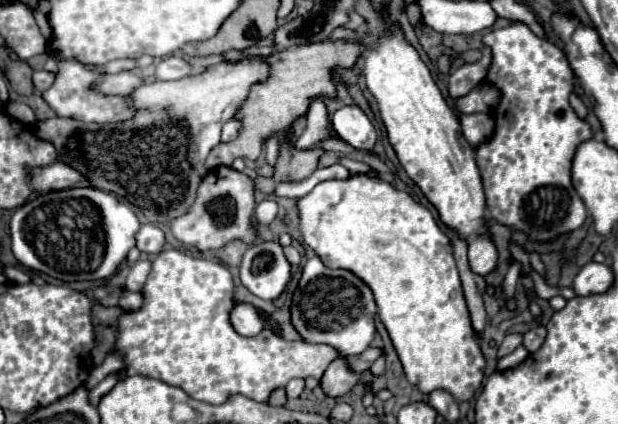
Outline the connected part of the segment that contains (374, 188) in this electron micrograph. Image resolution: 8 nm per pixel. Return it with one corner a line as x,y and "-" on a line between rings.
369,176
321,182
313,192
299,200
299,210
303,240
315,250
323,264
327,264
327,268
355,272
355,276
371,288
379,308
379,318
393,340
407,380
425,394
443,388
457,400
471,400
475,390
481,386
485,360
471,328
451,242
437,226
433,214
407,192
393,188
381,178

